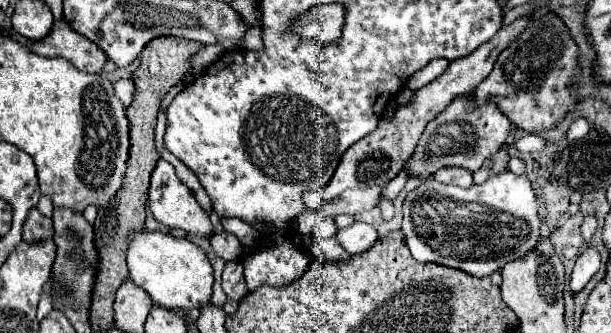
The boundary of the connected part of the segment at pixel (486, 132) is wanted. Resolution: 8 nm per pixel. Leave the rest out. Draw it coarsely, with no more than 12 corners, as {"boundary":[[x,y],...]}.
{"boundary":[[457,97],[429,121],[413,175],[477,171],[511,133],[495,103]]}

